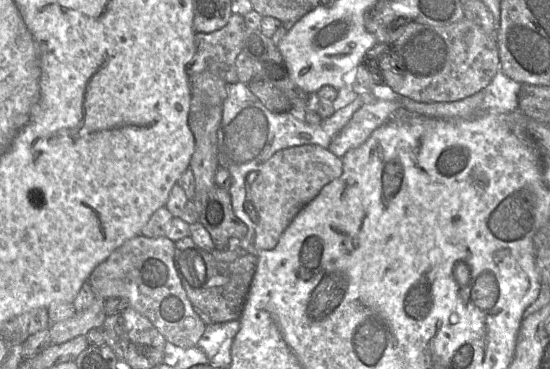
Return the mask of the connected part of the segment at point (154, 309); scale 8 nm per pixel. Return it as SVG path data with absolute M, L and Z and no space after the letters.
M139 235L127 240L91 273L88 282L96 298L104 301L117 297L146 316L165 337L182 349L194 347L202 337L206 324L194 310L182 286L175 262L175 242L166 238Z

